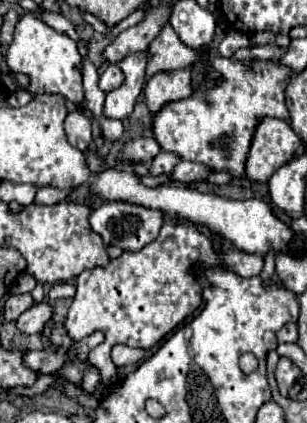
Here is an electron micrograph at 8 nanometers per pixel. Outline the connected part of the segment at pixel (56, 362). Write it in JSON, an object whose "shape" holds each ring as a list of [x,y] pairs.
{"shape":[[[42,349],[42,351],[28,351],[26,353],[26,365],[34,369],[36,373],[58,373],[64,363],[70,359],[70,355],[62,349]]]}

